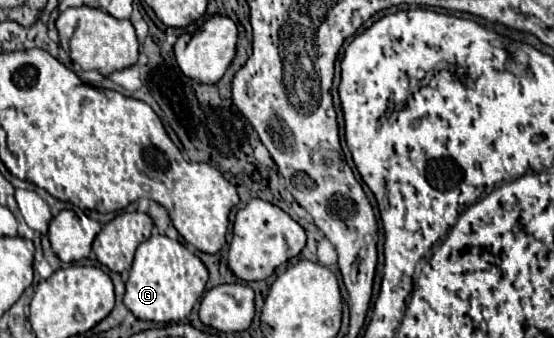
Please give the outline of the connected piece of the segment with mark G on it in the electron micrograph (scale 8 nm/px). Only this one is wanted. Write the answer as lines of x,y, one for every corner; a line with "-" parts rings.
154,232
144,244
138,246
130,278
126,282
124,304
140,320
150,322
178,322
184,320
194,304
202,298
208,282
208,270
202,260
192,254
178,240
170,240

